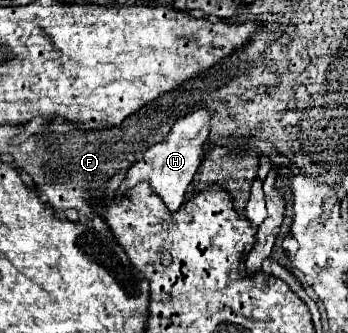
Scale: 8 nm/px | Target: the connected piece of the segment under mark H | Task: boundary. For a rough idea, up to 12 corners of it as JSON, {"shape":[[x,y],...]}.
{"shape":[[212,113],[180,117],[128,171],[120,191],[150,181],[170,211],[202,161]]}

